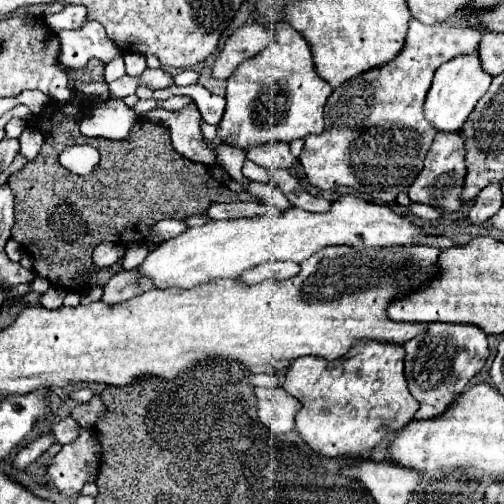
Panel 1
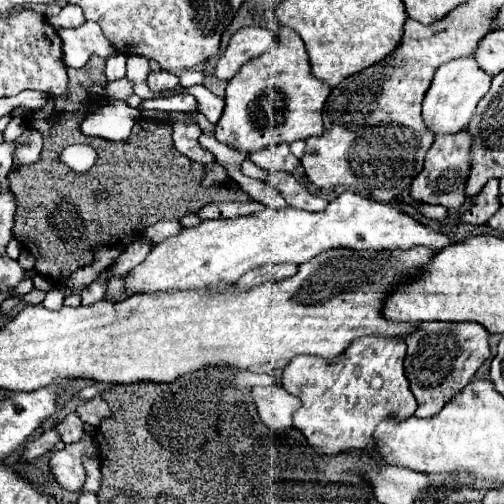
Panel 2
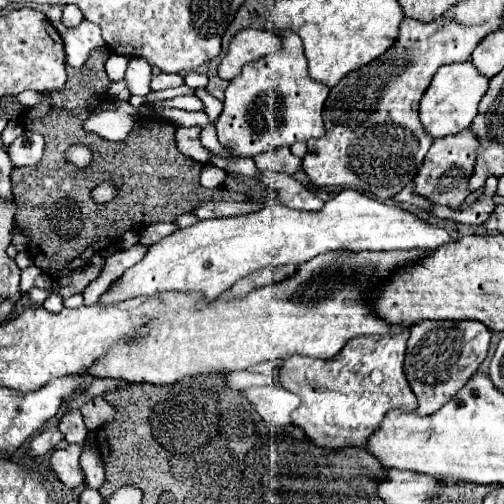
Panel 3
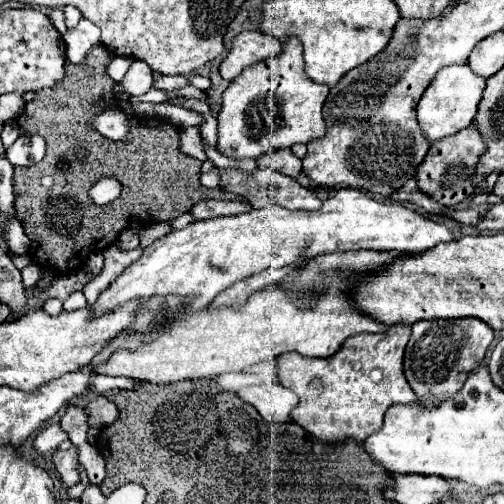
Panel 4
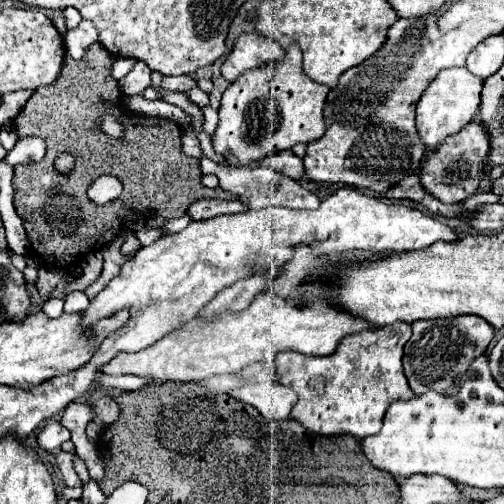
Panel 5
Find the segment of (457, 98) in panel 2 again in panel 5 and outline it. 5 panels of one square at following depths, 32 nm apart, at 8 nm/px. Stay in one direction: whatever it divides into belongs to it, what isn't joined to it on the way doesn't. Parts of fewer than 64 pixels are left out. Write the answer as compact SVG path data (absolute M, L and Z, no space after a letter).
M448 68L438 72L438 76L426 88L426 92L422 94L416 106L416 128L418 128L420 142L426 146L424 156L430 156L444 142L446 136L460 132L476 116L480 106L482 84L484 80L472 76L468 68Z

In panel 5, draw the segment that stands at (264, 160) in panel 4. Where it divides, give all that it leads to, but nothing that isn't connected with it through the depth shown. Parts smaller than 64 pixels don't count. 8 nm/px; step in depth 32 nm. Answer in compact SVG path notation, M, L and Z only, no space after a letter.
M282 150L282 152L274 152L270 156L266 156L262 162L262 166L270 166L294 180L300 180L304 176L304 168L302 168L302 160L292 152L292 150Z

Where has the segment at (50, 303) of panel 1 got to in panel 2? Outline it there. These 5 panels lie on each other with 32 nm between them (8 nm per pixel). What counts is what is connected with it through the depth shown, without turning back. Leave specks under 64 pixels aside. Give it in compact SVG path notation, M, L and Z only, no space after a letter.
M52 288L48 294L46 294L46 298L44 298L44 306L48 308L48 310L60 310L62 308L62 302L64 302L64 294L60 292L60 288Z

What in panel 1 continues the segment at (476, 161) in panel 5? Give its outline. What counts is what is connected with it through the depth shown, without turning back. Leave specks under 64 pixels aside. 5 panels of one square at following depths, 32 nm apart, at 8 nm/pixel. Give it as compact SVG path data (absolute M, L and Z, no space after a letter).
M438 132L434 138L434 144L428 150L420 176L412 182L408 190L408 198L412 202L444 208L446 212L458 210L464 204L460 196L464 188L464 178L466 178L466 140L464 136L460 136L460 132L456 134Z

